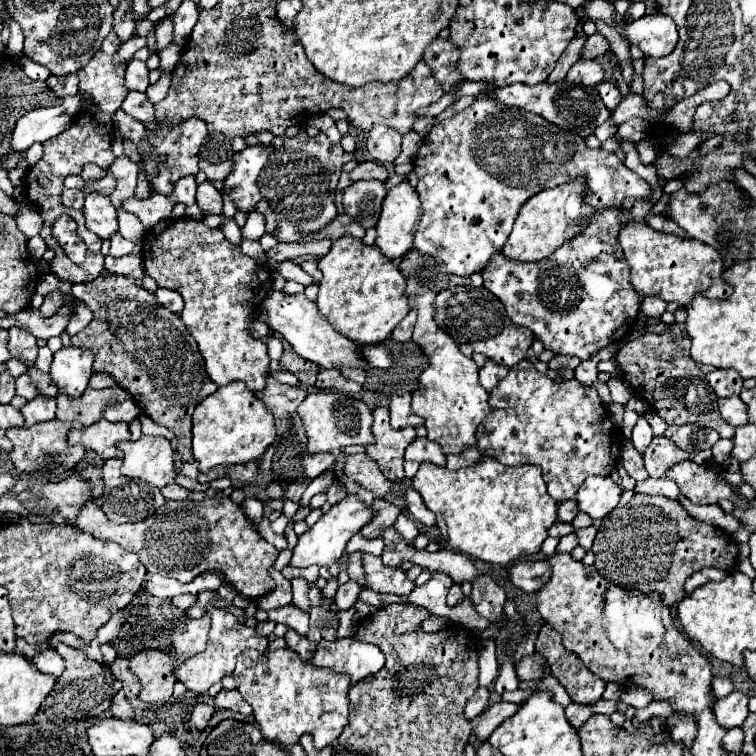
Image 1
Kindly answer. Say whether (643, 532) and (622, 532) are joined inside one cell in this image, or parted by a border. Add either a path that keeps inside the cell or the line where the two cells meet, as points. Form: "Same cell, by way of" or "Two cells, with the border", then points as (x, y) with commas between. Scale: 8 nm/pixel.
Same cell, by way of (632, 534)

